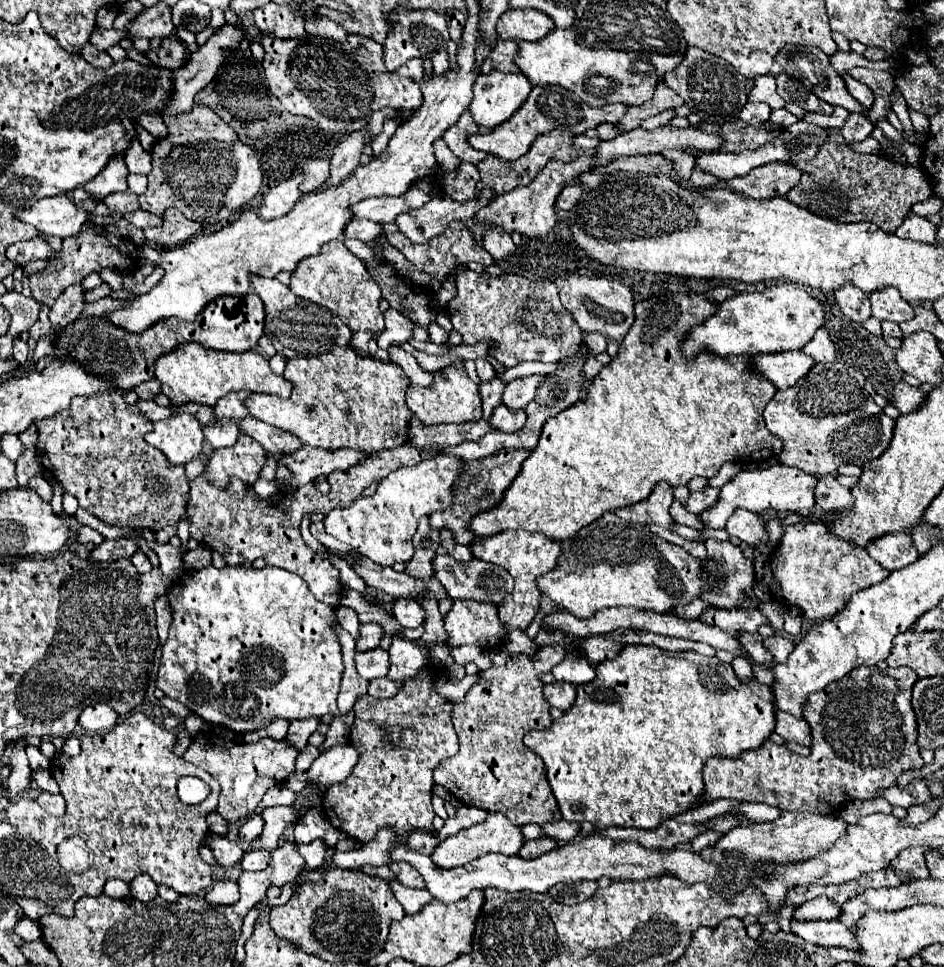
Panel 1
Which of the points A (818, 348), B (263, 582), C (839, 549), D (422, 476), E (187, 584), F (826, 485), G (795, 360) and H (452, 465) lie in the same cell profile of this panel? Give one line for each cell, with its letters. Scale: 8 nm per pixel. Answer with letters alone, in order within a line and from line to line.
A
B E
C
D H
F
G

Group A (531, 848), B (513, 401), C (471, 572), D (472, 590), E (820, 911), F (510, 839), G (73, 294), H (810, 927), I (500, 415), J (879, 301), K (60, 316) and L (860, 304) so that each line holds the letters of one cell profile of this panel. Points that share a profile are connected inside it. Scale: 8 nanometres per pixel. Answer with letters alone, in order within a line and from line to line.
A
B
C D
E
F
G K
H
I
J
L

